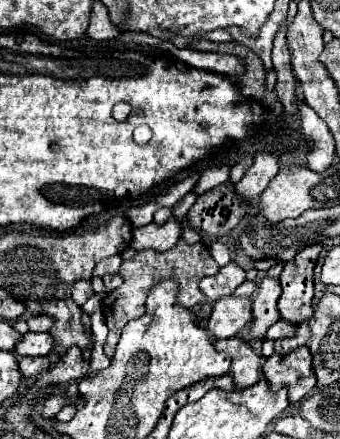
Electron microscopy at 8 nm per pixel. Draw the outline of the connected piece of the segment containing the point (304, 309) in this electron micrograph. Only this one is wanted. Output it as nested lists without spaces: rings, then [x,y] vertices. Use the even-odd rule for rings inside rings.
[[[312,244],[296,254],[290,262],[284,262],[284,270],[280,274],[282,296],[278,300],[280,316],[286,322],[298,324],[312,316],[312,296],[314,296],[314,266],[322,246]]]

